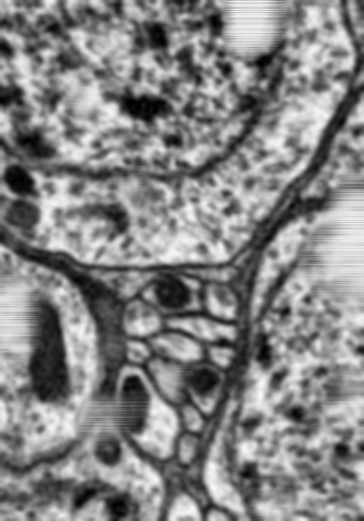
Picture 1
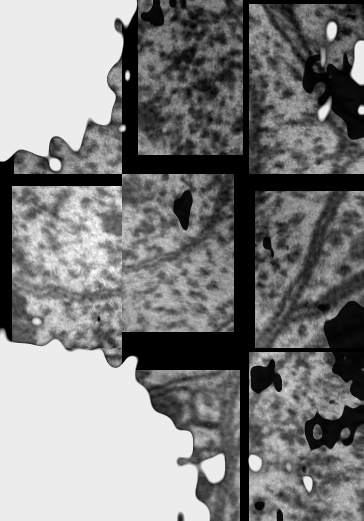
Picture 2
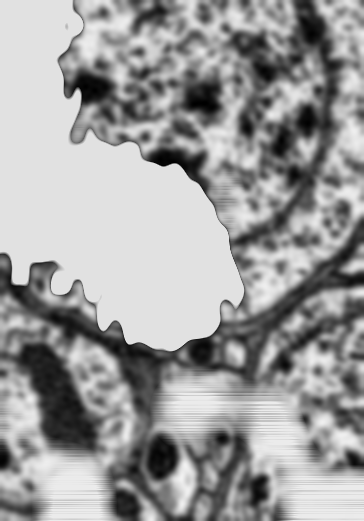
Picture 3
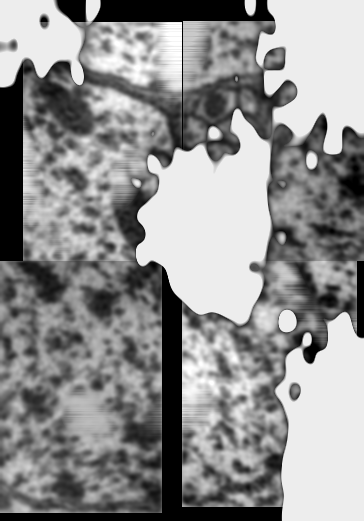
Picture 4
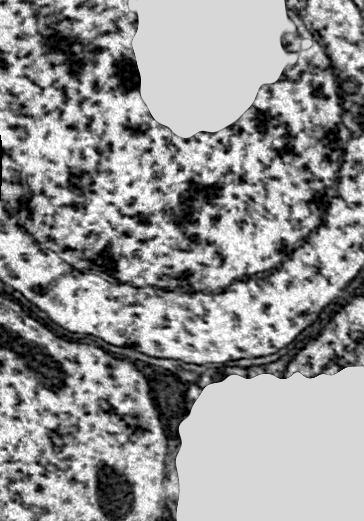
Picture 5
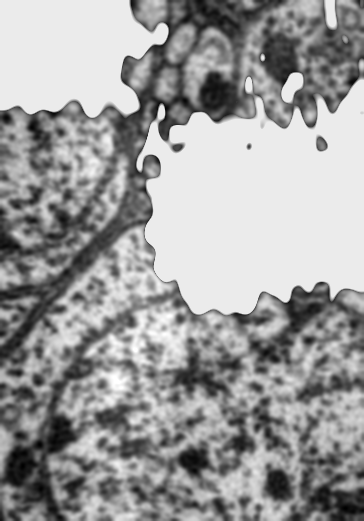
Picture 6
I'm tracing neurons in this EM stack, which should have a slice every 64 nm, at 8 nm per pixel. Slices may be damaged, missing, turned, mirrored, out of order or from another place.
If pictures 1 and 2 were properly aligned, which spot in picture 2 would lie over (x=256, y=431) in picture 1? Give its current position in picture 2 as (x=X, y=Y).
(x=264, y=519)

